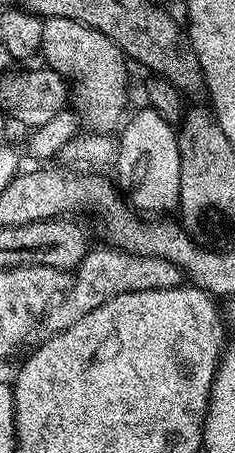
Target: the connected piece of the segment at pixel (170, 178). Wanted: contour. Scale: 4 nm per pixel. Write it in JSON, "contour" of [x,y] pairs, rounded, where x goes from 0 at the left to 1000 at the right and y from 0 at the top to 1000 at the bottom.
{"contour":[[[626,234],[600,236],[600,247],[579,247],[523,267],[506,285],[502,316],[494,320],[494,351],[485,373],[511,386],[502,415],[536,435],[540,448],[583,470],[681,468],[664,472],[715,472],[753,457],[766,446],[766,342],[757,340],[757,313],[749,311],[753,285],[689,252]]]}

